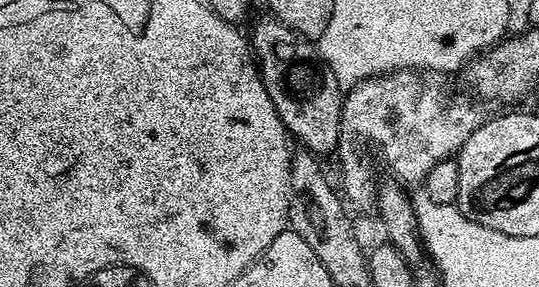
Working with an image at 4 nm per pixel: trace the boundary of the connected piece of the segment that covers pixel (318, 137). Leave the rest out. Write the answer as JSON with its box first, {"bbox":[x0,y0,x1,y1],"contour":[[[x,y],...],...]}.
{"bbox":[251,17,343,157],"contour":[[[266,17],[253,27],[251,47],[261,72],[261,82],[267,89],[285,130],[297,139],[304,150],[324,157],[338,150],[341,141],[341,105],[343,88],[322,63],[316,46],[301,38],[277,19]]]}

